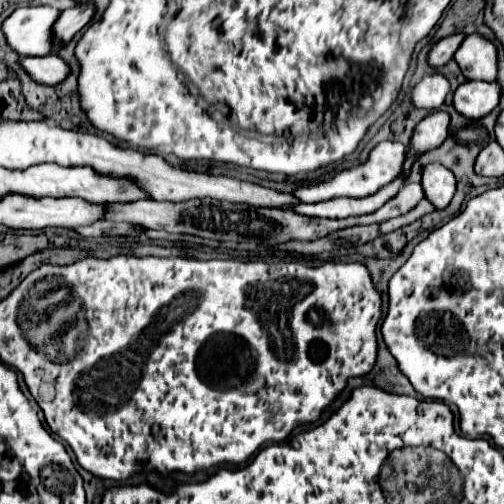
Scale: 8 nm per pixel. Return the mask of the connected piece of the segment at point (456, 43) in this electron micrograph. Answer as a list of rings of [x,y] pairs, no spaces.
[[[456,33],[456,35],[450,35],[450,37],[444,37],[440,39],[428,53],[428,65],[434,67],[434,69],[440,69],[444,67],[456,53],[456,49],[460,47],[464,35],[462,33]]]

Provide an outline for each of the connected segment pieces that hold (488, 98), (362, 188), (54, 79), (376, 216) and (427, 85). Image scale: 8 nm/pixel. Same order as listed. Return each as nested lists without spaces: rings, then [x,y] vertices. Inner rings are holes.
[[[466,81],[454,91],[454,109],[468,119],[480,119],[498,105],[498,99],[500,85],[496,81]]]
[[[382,141],[378,143],[370,153],[368,159],[362,165],[344,169],[340,173],[336,173],[332,179],[324,181],[324,183],[316,183],[316,185],[306,185],[306,187],[298,187],[292,191],[292,195],[296,199],[300,199],[302,203],[320,203],[326,199],[334,199],[334,197],[368,197],[372,193],[376,193],[382,185],[390,183],[392,179],[396,179],[402,171],[402,163],[404,163],[404,151],[406,145],[398,143],[398,141]]]
[[[50,53],[44,57],[24,57],[22,67],[28,71],[28,75],[44,85],[58,85],[68,77],[68,63],[58,57],[58,53]]]
[[[408,183],[408,185],[404,185],[404,187],[400,189],[400,193],[398,193],[394,199],[390,199],[384,207],[380,207],[378,211],[370,213],[368,217],[360,217],[360,219],[366,219],[366,221],[364,221],[366,225],[370,225],[370,223],[384,223],[384,221],[388,221],[388,219],[392,219],[392,217],[398,217],[398,215],[410,211],[422,197],[424,197],[424,191],[422,191],[420,183]]]
[[[436,73],[436,75],[426,75],[426,77],[414,87],[410,101],[412,101],[412,105],[414,105],[416,109],[436,111],[436,109],[442,105],[448,89],[450,89],[450,83],[448,83],[448,79],[442,77],[440,73]]]

